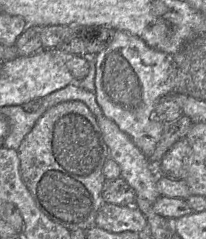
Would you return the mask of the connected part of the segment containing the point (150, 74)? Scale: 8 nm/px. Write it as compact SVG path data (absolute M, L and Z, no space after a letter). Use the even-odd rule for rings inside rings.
M116 30L109 46L95 55L94 60L94 93L98 105L103 114L114 121L149 159L165 125L155 113L156 103L176 90L177 64L174 55L155 50L139 37Z

